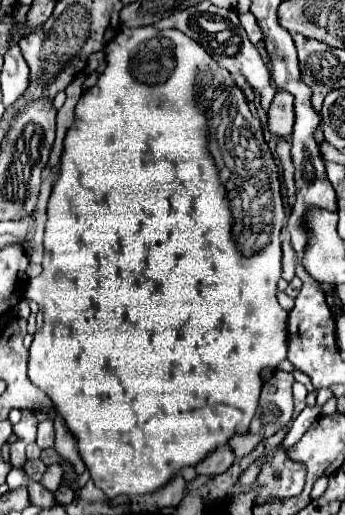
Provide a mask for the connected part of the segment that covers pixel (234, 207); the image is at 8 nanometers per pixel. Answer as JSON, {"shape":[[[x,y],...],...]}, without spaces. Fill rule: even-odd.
{"shape":[[[142,26],[142,28],[122,28],[120,34],[106,46],[106,70],[102,72],[102,76],[98,78],[96,86],[84,90],[82,98],[78,100],[76,108],[74,108],[74,122],[66,132],[64,138],[64,152],[60,158],[60,176],[52,188],[50,200],[48,200],[48,220],[46,220],[46,232],[44,232],[44,262],[42,262],[42,274],[34,280],[28,282],[26,286],[26,298],[38,302],[38,306],[42,308],[42,316],[44,316],[44,326],[34,334],[34,342],[30,346],[30,360],[28,360],[28,378],[34,386],[38,386],[40,390],[44,390],[48,394],[48,398],[54,402],[58,414],[64,418],[68,430],[78,438],[78,450],[80,456],[84,460],[84,464],[90,470],[90,476],[94,480],[94,484],[104,490],[106,496],[114,498],[114,496],[142,496],[142,494],[152,494],[158,488],[162,488],[182,466],[194,466],[196,462],[200,462],[208,452],[212,452],[216,446],[226,444],[226,440],[234,434],[244,434],[250,426],[250,420],[254,418],[256,406],[258,406],[258,396],[260,396],[260,386],[262,386],[262,378],[260,378],[260,370],[266,366],[272,366],[272,370],[276,370],[280,366],[280,362],[284,362],[288,352],[288,330],[287,319],[288,312],[280,308],[278,300],[276,300],[276,284],[280,280],[282,274],[282,250],[280,250],[280,230],[284,228],[284,220],[286,220],[286,210],[280,198],[280,174],[276,174],[276,162],[274,162],[274,154],[270,152],[266,140],[264,140],[264,132],[262,132],[262,122],[258,118],[252,118],[252,112],[248,108],[246,96],[244,92],[236,86],[236,82],[232,80],[232,76],[228,74],[228,70],[220,68],[216,64],[214,58],[210,58],[210,54],[196,44],[192,38],[188,38],[186,34],[182,34],[180,30],[156,30],[152,26]]]}

